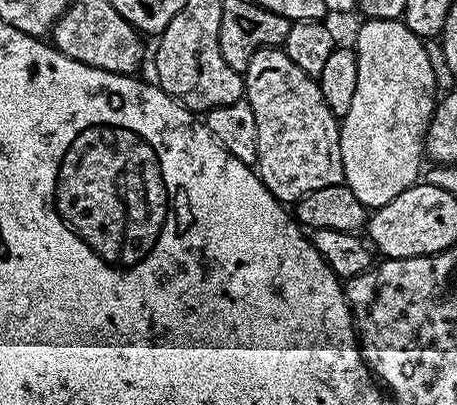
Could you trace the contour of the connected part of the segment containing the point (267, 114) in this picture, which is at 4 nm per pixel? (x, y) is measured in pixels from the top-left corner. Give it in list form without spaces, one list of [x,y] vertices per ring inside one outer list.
[[[266,47],[253,53],[245,72],[245,98],[257,121],[259,180],[275,199],[294,205],[313,189],[343,183],[340,120],[325,105],[318,82],[301,73],[284,51]]]

